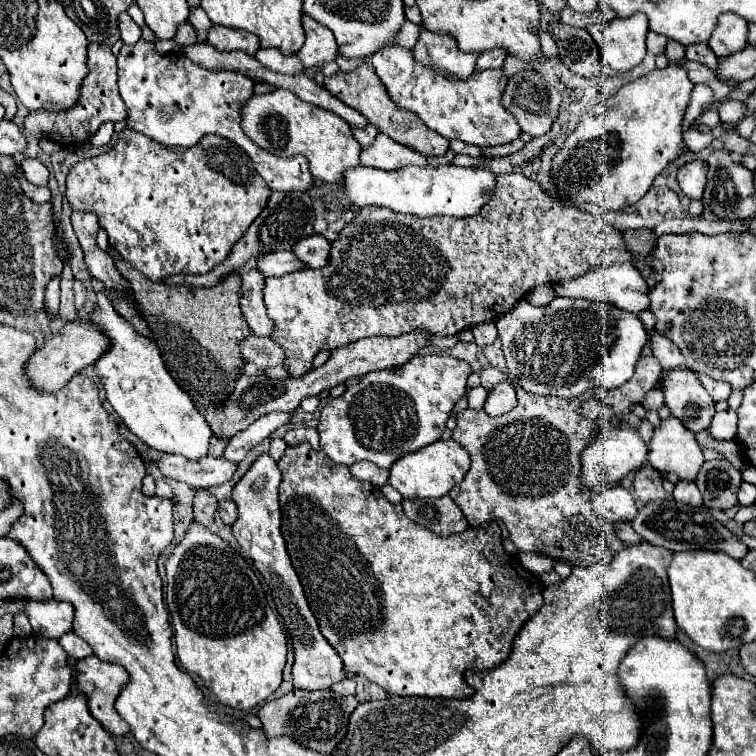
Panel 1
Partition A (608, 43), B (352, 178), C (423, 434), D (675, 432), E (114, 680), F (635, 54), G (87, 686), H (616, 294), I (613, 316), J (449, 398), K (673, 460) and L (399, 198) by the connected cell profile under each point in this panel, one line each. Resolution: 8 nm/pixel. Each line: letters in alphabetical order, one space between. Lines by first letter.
A F
B L
C J
D K
E G
H
I

